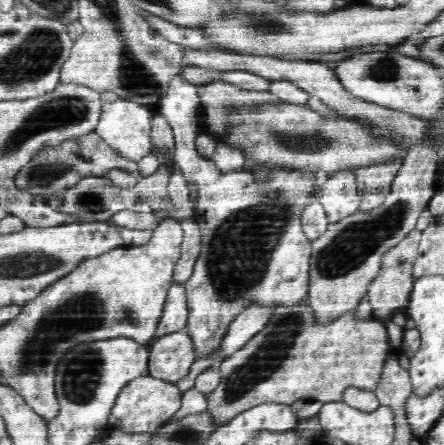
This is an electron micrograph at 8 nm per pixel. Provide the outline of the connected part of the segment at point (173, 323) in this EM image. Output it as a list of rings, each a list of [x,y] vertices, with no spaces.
[[[173,283],[168,290],[163,312],[156,326],[155,336],[148,343],[148,348],[156,343],[156,339],[184,330],[188,316],[185,284]]]

